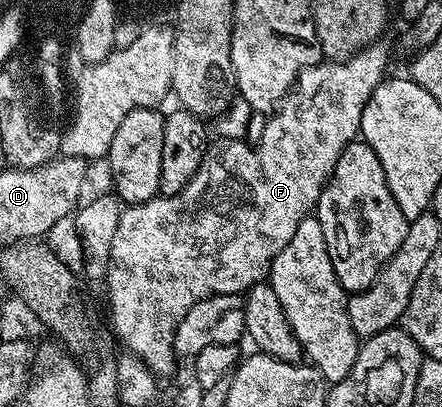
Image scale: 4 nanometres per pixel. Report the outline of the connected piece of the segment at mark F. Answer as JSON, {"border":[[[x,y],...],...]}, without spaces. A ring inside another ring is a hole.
{"border":[[[383,41],[370,43],[368,47],[363,47],[355,55],[350,55],[342,61],[321,61],[315,67],[305,69],[299,74],[299,80],[295,82],[294,88],[285,96],[283,102],[279,104],[277,110],[270,116],[271,119],[263,127],[263,159],[242,139],[222,139],[212,142],[208,146],[205,157],[189,185],[176,195],[159,195],[154,199],[144,203],[132,203],[124,206],[120,213],[120,220],[117,221],[117,231],[113,236],[112,252],[109,253],[109,265],[106,278],[105,294],[107,293],[107,311],[111,314],[111,327],[115,330],[115,335],[124,343],[123,347],[128,352],[137,356],[144,365],[156,376],[167,375],[175,367],[177,356],[175,353],[175,330],[177,325],[193,309],[197,301],[207,299],[211,295],[239,295],[245,293],[254,283],[262,283],[268,278],[271,270],[271,263],[293,241],[293,233],[297,233],[297,225],[301,225],[303,218],[318,204],[319,194],[323,192],[323,187],[327,183],[327,178],[333,173],[337,165],[337,157],[350,143],[356,142],[360,134],[359,126],[361,117],[365,113],[365,105],[379,84],[383,82],[387,71],[387,47]]]}

